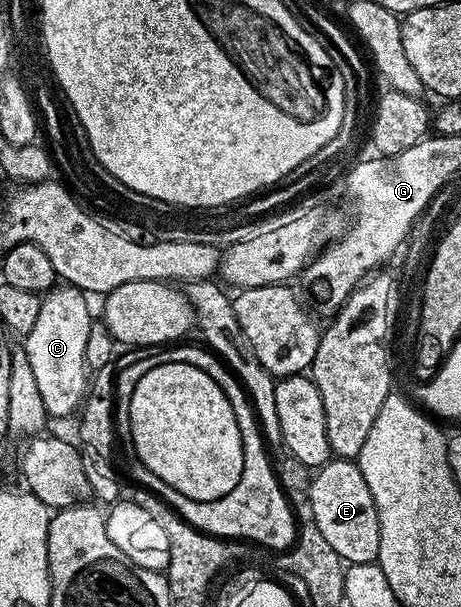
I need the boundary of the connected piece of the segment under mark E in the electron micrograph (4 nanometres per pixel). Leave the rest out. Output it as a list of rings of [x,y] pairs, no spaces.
[[[334,457],[310,477],[307,487],[309,514],[312,525],[323,532],[327,544],[345,564],[367,564],[376,562],[379,556],[379,516],[371,488],[363,480],[363,472],[356,461]]]

